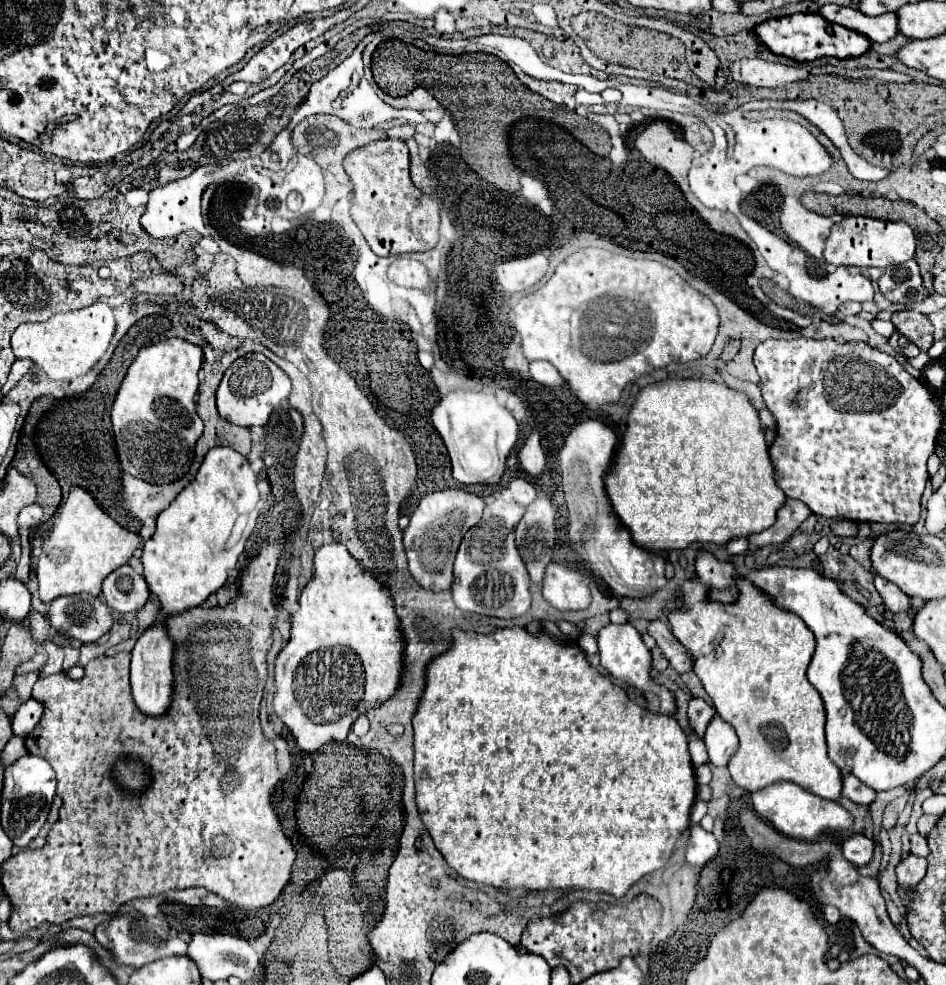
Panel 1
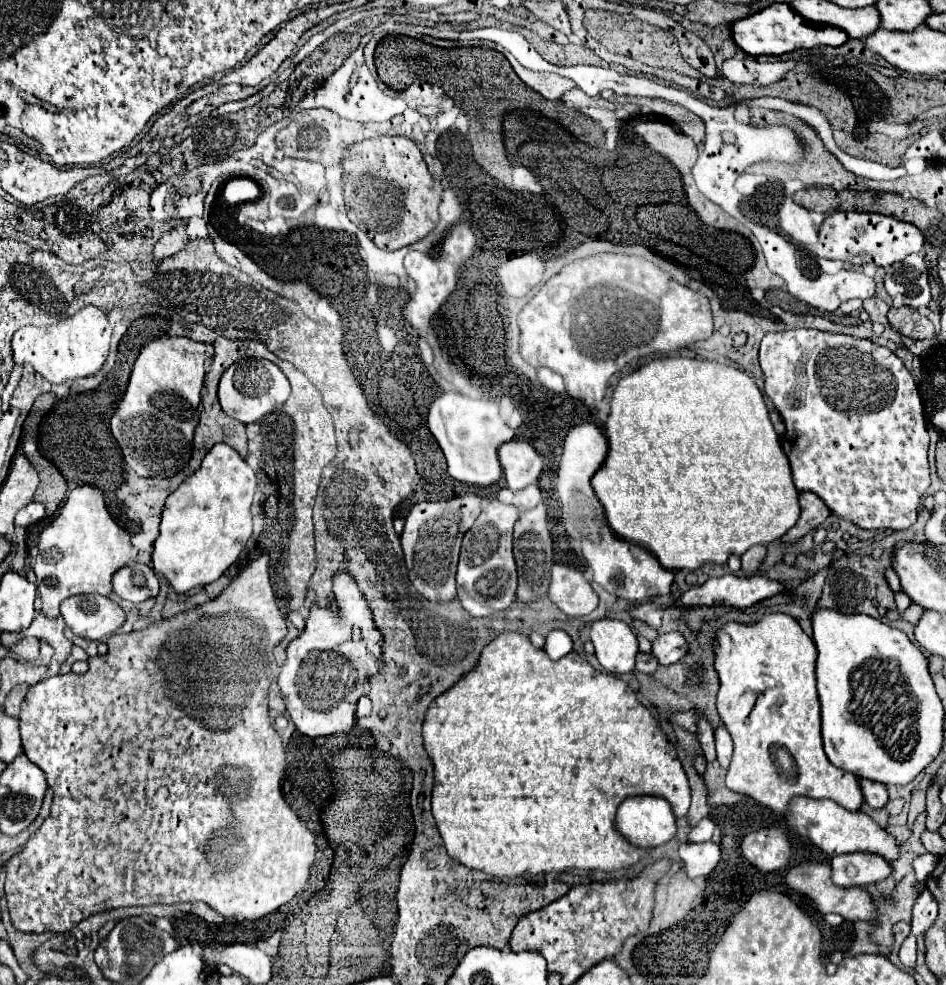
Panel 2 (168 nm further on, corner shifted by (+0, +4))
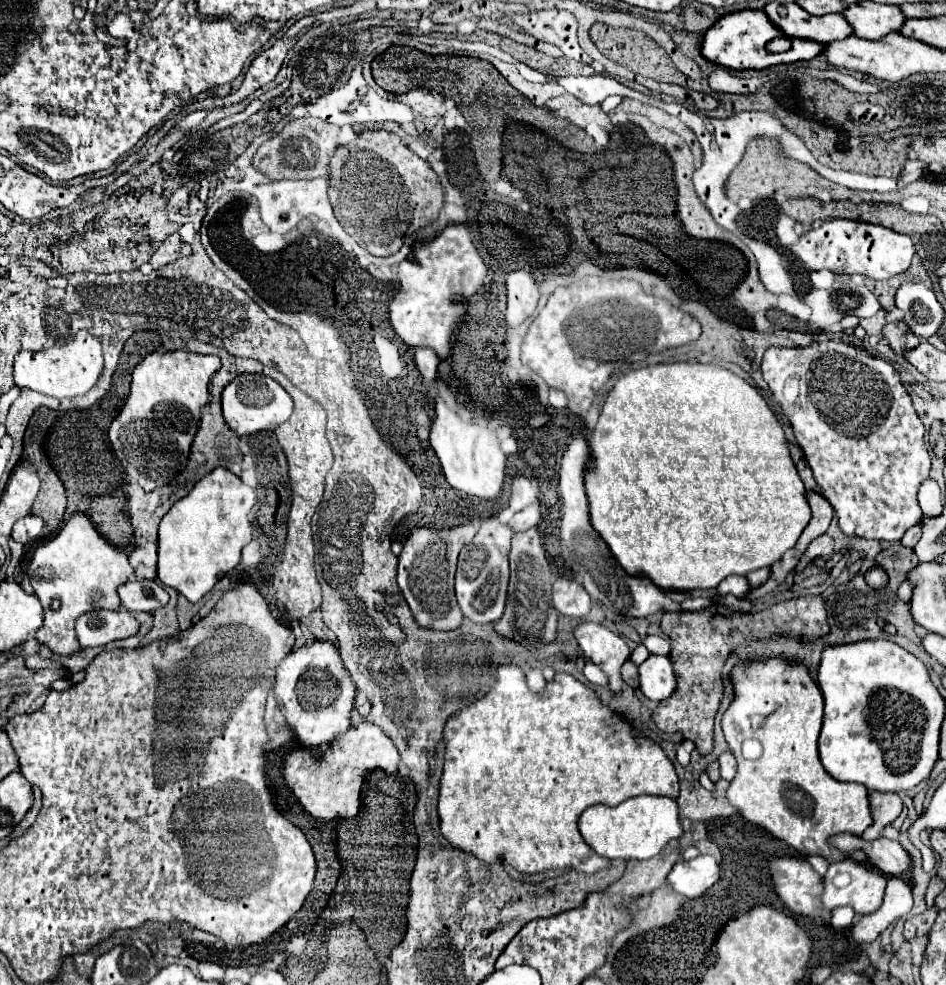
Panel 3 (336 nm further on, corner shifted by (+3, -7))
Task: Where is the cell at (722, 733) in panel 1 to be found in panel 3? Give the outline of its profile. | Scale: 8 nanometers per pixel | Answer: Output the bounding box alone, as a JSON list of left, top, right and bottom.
[718,751,736,781]

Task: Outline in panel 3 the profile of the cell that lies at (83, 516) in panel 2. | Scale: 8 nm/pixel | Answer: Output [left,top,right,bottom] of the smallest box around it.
[28,511,134,655]

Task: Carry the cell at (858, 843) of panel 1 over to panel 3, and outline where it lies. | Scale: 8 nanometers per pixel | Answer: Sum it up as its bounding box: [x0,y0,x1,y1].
[824,859,886,913]

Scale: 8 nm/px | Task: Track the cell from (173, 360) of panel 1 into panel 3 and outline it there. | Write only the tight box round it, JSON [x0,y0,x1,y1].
[108,351,220,491]

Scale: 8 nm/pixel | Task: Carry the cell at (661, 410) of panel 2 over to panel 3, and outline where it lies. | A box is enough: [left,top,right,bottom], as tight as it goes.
[586,363,835,601]

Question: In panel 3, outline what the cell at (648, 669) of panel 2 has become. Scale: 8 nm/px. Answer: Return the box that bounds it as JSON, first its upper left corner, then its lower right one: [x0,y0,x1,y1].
[622,661,638,689]

